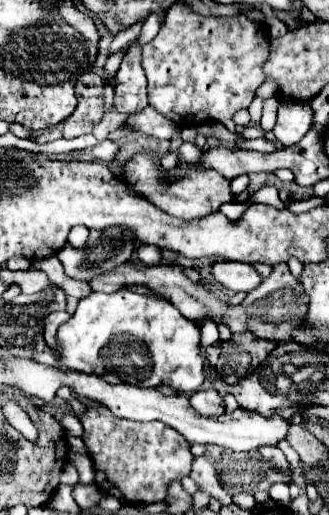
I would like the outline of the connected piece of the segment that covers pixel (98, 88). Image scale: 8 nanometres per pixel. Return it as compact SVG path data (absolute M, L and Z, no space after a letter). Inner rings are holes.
M82 74L76 84L78 106L64 121L62 135L65 139L73 139L92 132L92 128L104 116L104 80L98 74Z

